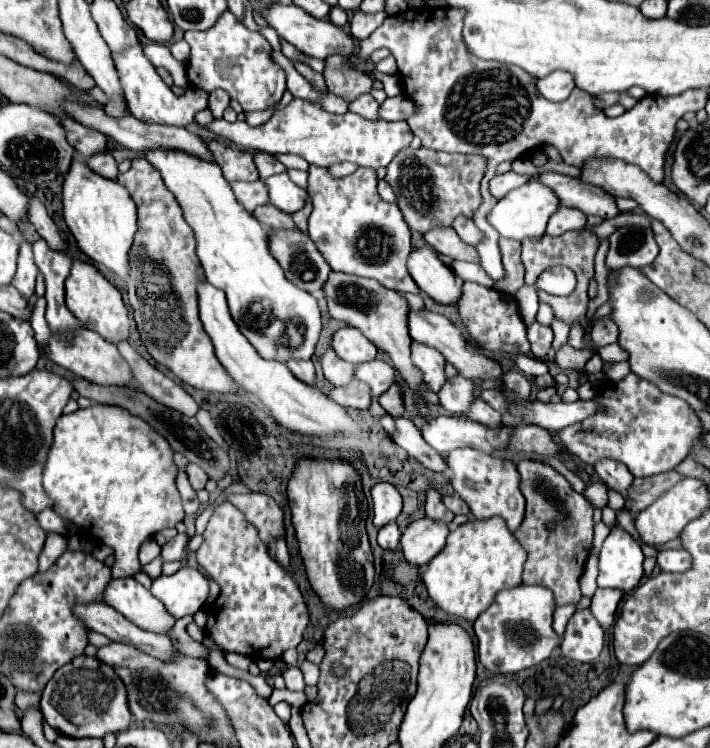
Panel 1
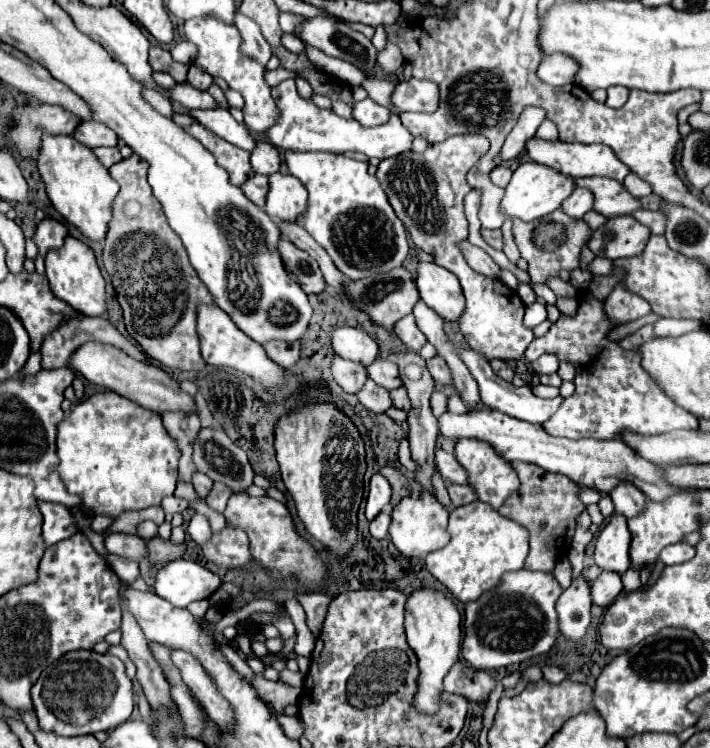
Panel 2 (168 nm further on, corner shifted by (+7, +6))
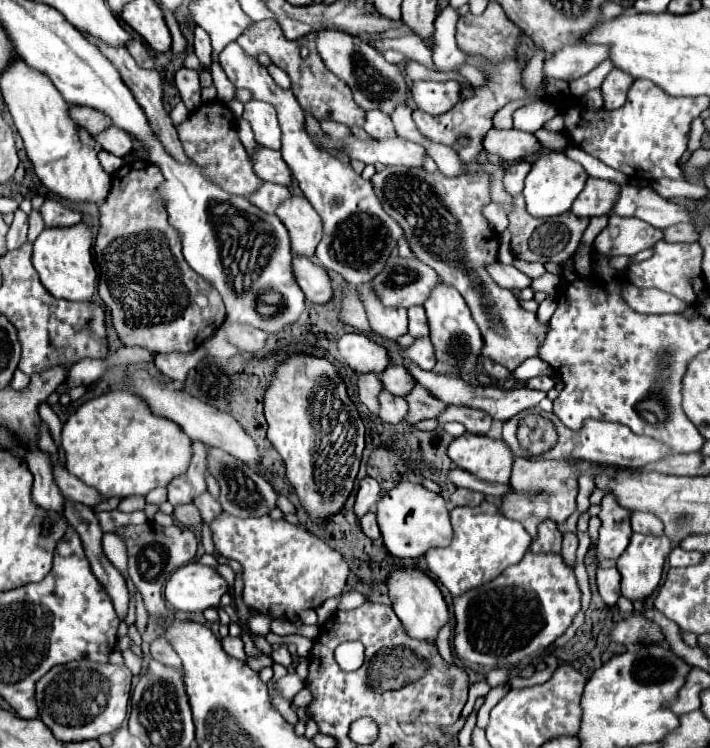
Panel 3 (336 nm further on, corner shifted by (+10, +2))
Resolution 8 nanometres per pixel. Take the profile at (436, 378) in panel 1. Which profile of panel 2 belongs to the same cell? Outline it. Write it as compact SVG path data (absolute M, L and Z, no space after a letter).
M408 314L408 316L402 318L400 322L396 322L394 332L396 332L396 336L404 342L404 346L408 346L412 352L420 352L420 350L424 348L424 344L428 342L426 336L418 330L418 326L416 326L412 314Z

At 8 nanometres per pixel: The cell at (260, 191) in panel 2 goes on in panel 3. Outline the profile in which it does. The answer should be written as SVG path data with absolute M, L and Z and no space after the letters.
M265 182L255 194L249 196L249 202L255 204L257 208L265 210L267 214L275 214L277 206L281 202L285 202L285 198L291 198L291 192L289 192L287 186L273 184L273 182Z

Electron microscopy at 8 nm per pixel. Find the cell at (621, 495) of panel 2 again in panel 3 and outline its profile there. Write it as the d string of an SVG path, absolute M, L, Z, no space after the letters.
M633 510L631 526L633 526L633 532L639 532L639 534L663 534L663 522L649 512Z

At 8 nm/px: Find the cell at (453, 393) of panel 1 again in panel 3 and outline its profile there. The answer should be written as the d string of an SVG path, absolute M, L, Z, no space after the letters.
M415 338L415 342L405 348L405 354L423 370L431 370L435 366L435 354L429 338Z

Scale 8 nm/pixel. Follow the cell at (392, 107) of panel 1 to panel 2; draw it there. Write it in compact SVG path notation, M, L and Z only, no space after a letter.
M416 78L398 82L390 102L400 112L434 112L438 108L438 86Z

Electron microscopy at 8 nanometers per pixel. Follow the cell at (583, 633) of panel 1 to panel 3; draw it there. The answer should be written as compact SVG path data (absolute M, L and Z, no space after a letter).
M575 532L563 534L561 554L563 554L563 558L565 558L565 562L567 562L569 566L575 566L575 550L577 550L577 534L575 534Z

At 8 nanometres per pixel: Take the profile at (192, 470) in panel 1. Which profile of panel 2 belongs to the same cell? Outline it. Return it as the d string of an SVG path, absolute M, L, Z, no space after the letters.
M198 472L198 474L194 474L194 476L192 476L192 486L194 486L196 494L204 498L204 496L210 492L210 488L212 488L212 480L210 480L206 474Z

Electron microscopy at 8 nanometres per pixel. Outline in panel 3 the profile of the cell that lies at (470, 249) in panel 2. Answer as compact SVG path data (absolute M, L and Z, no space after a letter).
M501 262L487 266L487 270L501 288L509 288L509 290L519 288L521 290L521 288L529 288L531 282L533 282L527 274L523 274L515 266L507 266L507 264L501 264Z

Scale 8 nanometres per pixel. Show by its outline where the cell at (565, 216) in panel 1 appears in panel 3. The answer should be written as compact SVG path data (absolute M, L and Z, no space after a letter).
M589 178L581 194L571 206L571 212L577 216L603 216L613 210L613 202L617 202L617 190L621 190L615 182L605 182L601 178Z

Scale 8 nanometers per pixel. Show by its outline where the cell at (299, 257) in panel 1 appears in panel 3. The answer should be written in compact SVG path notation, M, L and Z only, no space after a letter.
M295 256L293 258L293 270L297 284L301 286L305 298L313 304L327 304L333 298L333 288L327 276L327 270L319 264L315 264L309 258Z

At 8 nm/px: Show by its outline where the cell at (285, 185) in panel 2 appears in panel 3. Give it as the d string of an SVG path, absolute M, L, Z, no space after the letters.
M291 196L277 208L277 216L289 230L293 254L313 258L315 248L321 242L323 226L321 216L313 210L309 200L303 196Z

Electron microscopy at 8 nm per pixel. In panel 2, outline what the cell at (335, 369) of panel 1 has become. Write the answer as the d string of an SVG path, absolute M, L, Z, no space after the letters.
M334 356L332 364L330 364L330 372L332 372L332 378L336 380L336 384L344 392L350 392L350 394L358 392L368 376L366 368L362 364L356 364L356 362L338 358L338 356Z

